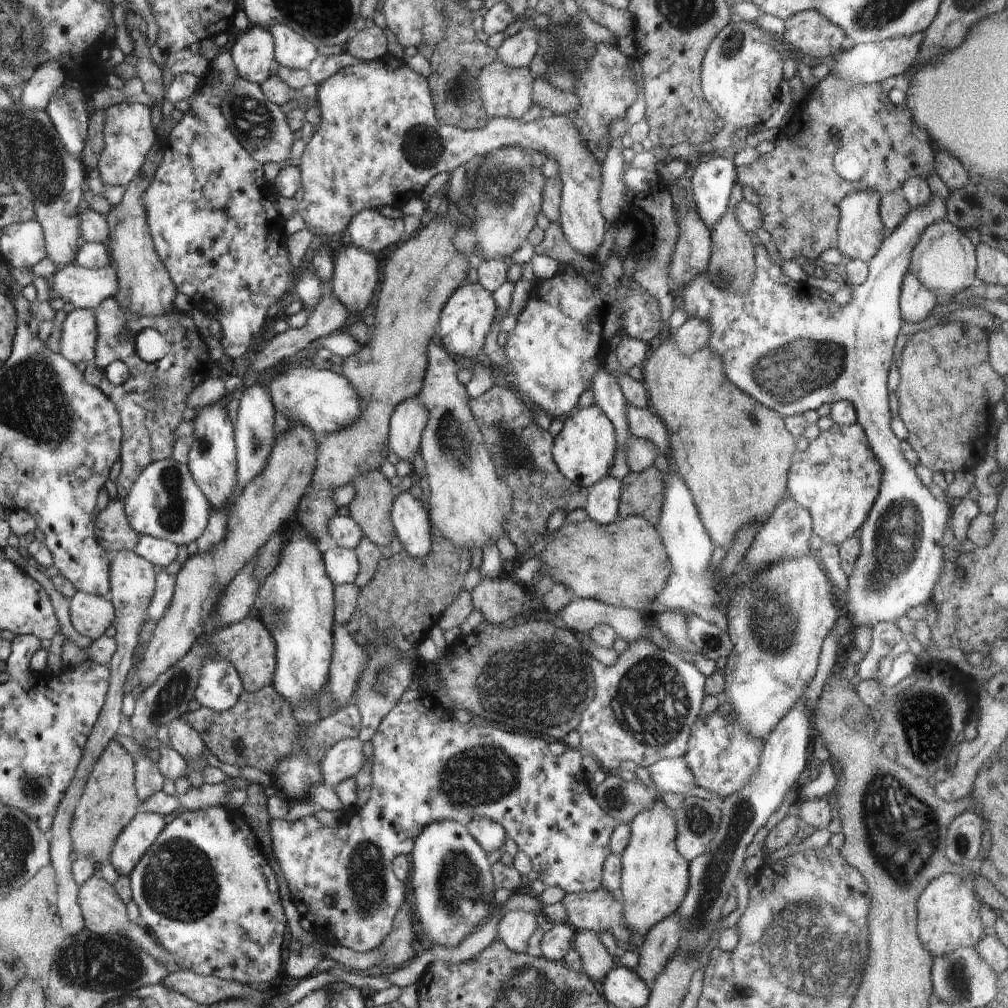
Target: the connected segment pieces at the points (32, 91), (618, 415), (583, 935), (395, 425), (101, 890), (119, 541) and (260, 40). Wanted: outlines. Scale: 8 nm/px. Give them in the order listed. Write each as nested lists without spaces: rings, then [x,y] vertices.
[[[44,62],[24,87],[20,104],[30,110],[45,110],[56,90],[64,84],[65,73],[58,62]]]
[[[604,367],[592,376],[589,390],[593,394],[594,405],[598,406],[614,424],[618,452],[616,452],[616,460],[609,476],[622,481],[626,474],[631,474],[626,464],[626,440],[631,436],[628,420],[626,420],[626,408],[629,403],[622,395],[617,380],[612,374],[608,374]]]
[[[590,930],[576,931],[574,948],[582,960],[583,972],[597,985],[598,992],[602,995],[602,982],[606,974],[614,968],[613,958],[600,942],[598,933]]]
[[[406,398],[406,402],[394,410],[390,420],[388,451],[412,465],[420,450],[421,437],[427,423],[428,410],[424,410],[420,398]]]
[[[98,874],[88,878],[88,881],[84,882],[84,884],[78,888],[78,904],[81,908],[85,928],[90,930],[90,932],[98,935],[116,934],[116,932],[118,932],[118,934],[126,936],[130,942],[134,942],[136,946],[140,946],[146,954],[150,954],[152,958],[156,958],[159,962],[162,962],[162,964],[168,968],[169,973],[172,973],[175,968],[179,968],[176,967],[178,962],[174,960],[174,956],[162,946],[160,938],[158,938],[154,932],[150,932],[150,930],[146,928],[146,925],[140,921],[140,918],[136,922],[130,920],[127,906],[119,898],[114,887],[108,884],[106,880],[103,880]]]
[[[120,496],[108,502],[108,506],[99,512],[95,522],[97,523],[97,542],[105,548],[105,551],[114,553],[120,550],[134,551],[139,535],[130,526],[125,512],[125,500]]]
[[[250,27],[240,32],[238,40],[229,47],[232,62],[243,80],[259,86],[270,77],[275,58],[269,30]]]

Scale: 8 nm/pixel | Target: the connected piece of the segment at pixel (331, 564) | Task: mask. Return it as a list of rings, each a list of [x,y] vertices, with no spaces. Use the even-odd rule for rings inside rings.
[[[331,539],[322,542],[322,562],[333,585],[354,583],[359,572],[355,550],[342,548]]]

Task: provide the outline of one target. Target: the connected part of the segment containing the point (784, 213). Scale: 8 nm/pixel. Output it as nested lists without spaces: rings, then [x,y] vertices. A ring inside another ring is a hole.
[[[834,74],[826,76],[818,84],[818,94],[824,96],[814,96],[816,100],[808,102],[802,112],[794,116],[794,120],[780,128],[772,152],[760,156],[752,164],[735,166],[737,183],[746,188],[744,200],[760,210],[761,228],[772,235],[783,260],[804,256],[809,262],[819,261],[820,254],[825,250],[836,249],[839,208],[847,195],[866,190],[878,192],[880,196],[896,193],[910,178],[926,180],[935,174],[934,150],[927,132],[911,121],[910,111],[904,103],[896,105],[889,102],[881,88],[881,84],[854,86],[854,80],[838,80]],[[808,114],[814,120],[810,120],[810,124],[802,120],[802,116]]]

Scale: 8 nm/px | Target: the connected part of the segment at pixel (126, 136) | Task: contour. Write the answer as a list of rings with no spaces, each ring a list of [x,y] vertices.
[[[109,104],[104,112],[103,150],[97,163],[100,178],[108,187],[129,186],[134,174],[144,168],[148,150],[154,144],[156,136],[152,130],[150,108],[144,104]]]

